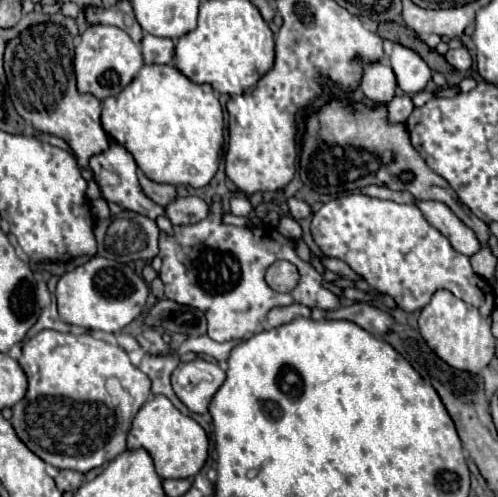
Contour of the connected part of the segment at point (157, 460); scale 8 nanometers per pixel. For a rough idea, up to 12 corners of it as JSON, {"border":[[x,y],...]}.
{"border":[[168,398],[136,414],[128,448],[148,450],[162,478],[192,478],[208,436]]}

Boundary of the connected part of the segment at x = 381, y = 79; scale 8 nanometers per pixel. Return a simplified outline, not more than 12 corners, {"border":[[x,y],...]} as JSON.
{"border":[[386,62],[364,68],[362,92],[376,106],[396,96],[396,76]]}

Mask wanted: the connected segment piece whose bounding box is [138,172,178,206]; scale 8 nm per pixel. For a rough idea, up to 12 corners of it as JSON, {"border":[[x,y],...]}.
{"border":[[138,172],[144,194],[160,206],[178,196],[176,186],[156,184]]}

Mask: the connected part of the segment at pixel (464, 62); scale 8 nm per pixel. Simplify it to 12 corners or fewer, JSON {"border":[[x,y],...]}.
{"border":[[466,48],[448,50],[456,70],[470,70],[472,58]]}

